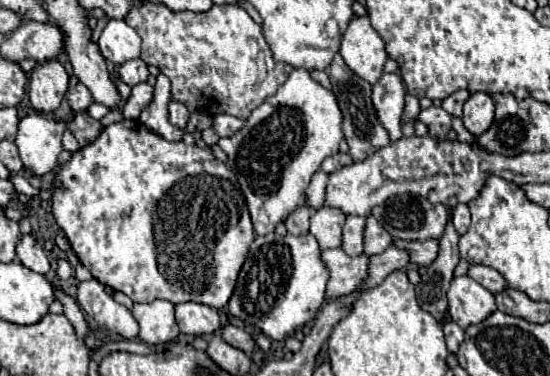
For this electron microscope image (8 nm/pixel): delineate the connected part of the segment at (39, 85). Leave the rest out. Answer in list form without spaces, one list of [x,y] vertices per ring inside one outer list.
[[[60,61],[38,63],[28,81],[28,97],[36,111],[52,113],[60,107],[68,89],[68,73]]]

